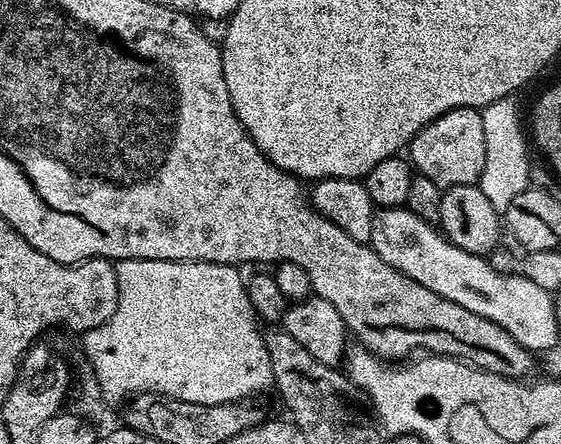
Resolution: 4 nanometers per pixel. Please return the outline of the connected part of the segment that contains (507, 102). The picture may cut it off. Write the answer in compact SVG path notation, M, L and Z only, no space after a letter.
M509 96L497 102L491 102L490 105L480 110L482 132L486 132L486 168L482 168L482 176L478 185L482 192L486 192L486 200L490 200L490 204L494 204L494 208L501 212L508 207L510 200L514 200L514 196L518 196L530 186L530 182L528 182L528 173L532 170L531 164L528 163L530 142L526 137L525 123L524 126L520 123L520 110L516 107L516 100L515 97Z

